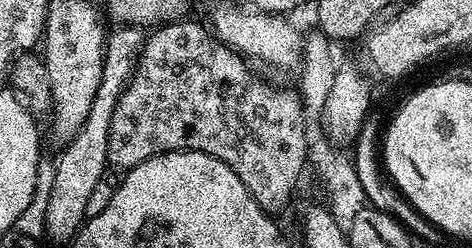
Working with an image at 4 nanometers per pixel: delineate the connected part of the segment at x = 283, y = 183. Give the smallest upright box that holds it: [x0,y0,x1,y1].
[107,19,307,215]

